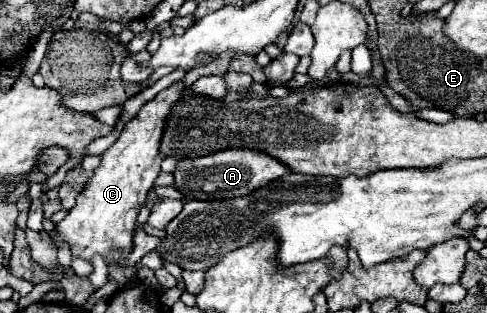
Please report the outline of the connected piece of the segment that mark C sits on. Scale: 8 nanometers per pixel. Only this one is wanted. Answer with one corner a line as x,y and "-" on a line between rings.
174,83
168,89
160,91
138,111
134,119
126,123
118,141
100,155
100,165
94,169
94,175
86,183
84,191
78,195
76,205
56,225
56,237
72,247
74,257
90,261
92,255
98,253
106,259
106,263
110,263
110,249
122,247
122,257
118,265
122,267
126,263
132,249
138,211
144,205
156,177
160,175
160,139
166,117
170,115
170,109
178,103
178,97
182,97
184,91
186,87
182,83

